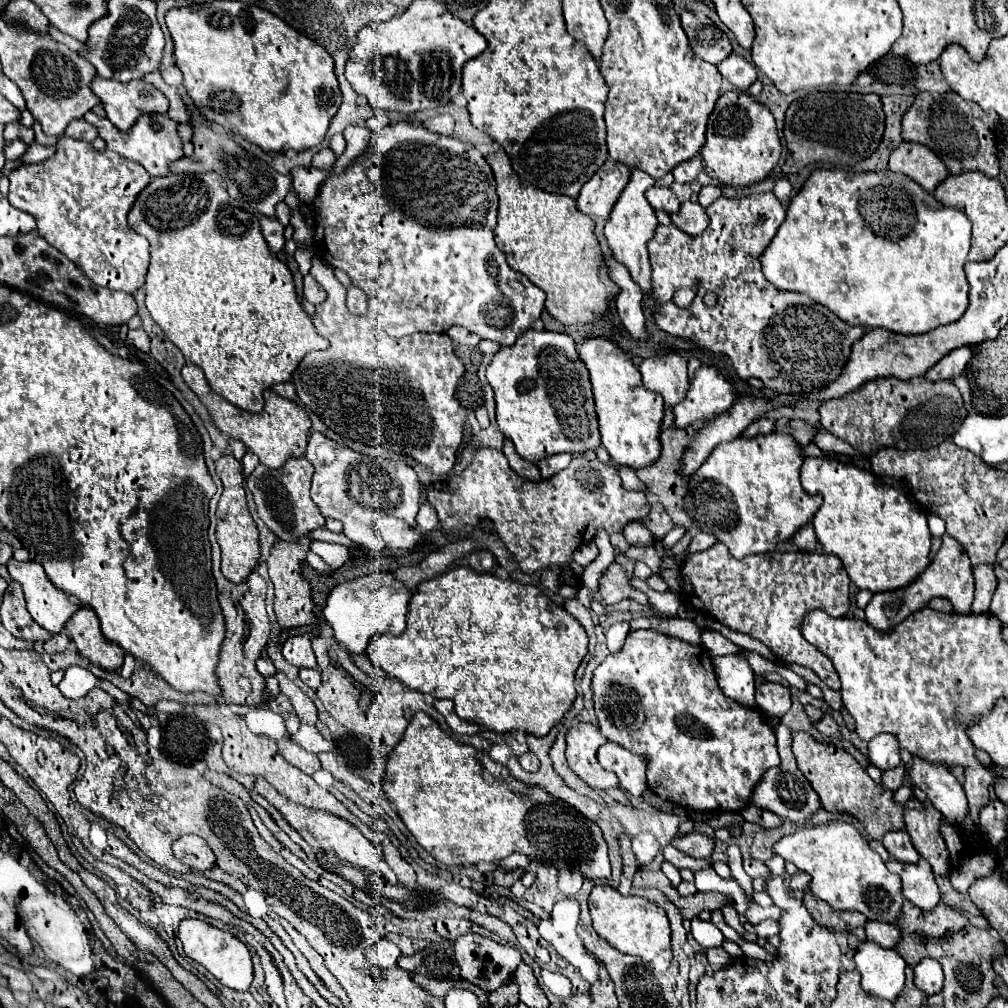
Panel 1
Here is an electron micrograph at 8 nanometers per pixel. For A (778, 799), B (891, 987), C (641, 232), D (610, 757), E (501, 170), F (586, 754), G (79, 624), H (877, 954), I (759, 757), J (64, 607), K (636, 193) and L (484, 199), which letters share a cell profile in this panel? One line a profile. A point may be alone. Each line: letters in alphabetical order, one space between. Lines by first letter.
A
B H
C K
D
E
F
G
I
J
L

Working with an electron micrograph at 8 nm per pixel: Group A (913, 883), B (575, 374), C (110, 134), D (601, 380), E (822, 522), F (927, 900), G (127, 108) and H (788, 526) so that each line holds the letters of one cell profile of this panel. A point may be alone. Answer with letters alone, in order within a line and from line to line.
A F
B
C
D
E
G
H

